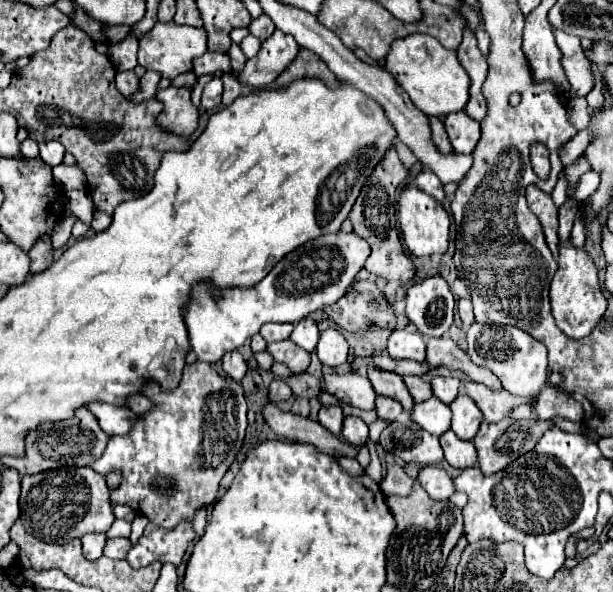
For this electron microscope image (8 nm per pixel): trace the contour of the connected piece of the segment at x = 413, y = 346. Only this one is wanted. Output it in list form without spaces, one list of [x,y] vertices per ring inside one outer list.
[[[394,330],[388,338],[388,346],[386,352],[396,358],[408,358],[408,360],[418,360],[424,362],[426,354],[424,354],[424,336],[420,336],[418,332],[406,332],[406,330]]]

